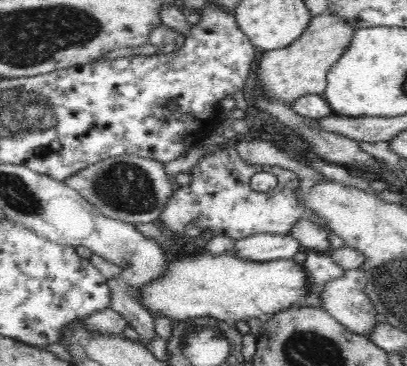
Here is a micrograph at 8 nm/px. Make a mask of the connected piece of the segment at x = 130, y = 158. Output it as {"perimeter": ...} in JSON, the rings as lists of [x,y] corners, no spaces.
{"perimeter":[[[128,154],[90,164],[67,177],[63,183],[75,189],[105,217],[134,225],[156,223],[178,186],[173,178],[164,172],[162,162]]]}

